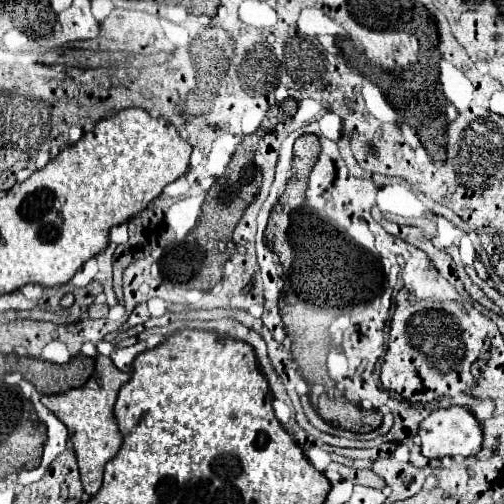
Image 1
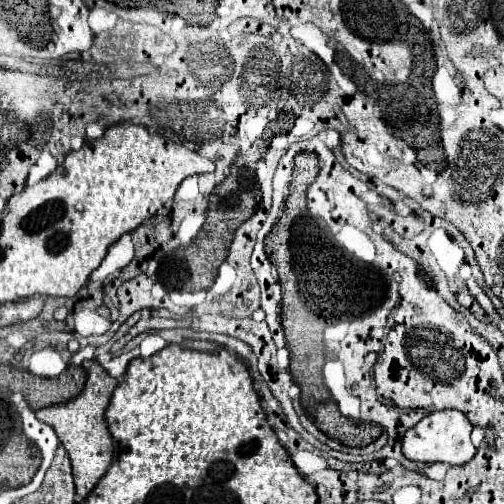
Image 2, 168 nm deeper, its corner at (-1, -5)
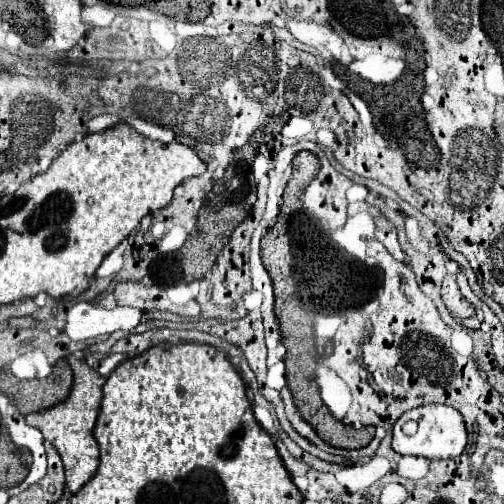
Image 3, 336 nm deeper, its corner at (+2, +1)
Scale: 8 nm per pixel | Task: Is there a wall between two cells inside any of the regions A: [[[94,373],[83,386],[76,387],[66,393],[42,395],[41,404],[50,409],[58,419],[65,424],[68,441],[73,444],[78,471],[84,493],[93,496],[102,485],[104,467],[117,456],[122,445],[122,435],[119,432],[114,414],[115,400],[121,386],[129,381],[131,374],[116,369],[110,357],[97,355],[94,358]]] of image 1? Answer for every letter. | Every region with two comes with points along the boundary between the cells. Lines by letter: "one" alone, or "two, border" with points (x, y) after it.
A: one

